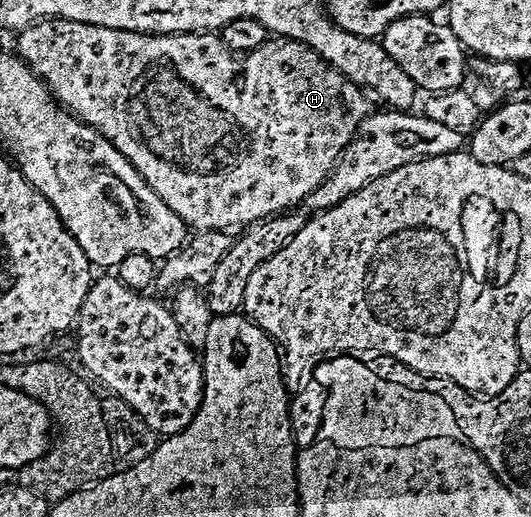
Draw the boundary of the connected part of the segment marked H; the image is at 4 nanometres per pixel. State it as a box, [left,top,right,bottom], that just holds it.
[17,18,372,230]

